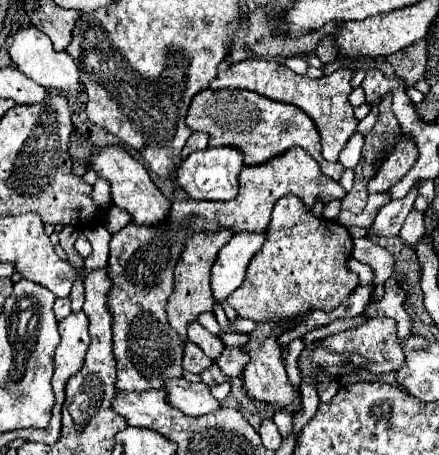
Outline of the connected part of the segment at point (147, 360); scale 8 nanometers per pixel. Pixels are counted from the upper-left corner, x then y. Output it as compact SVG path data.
M292 147L290 151L284 151L282 155L276 155L274 159L268 159L266 163L244 167L240 173L240 191L232 201L174 201L170 211L170 221L158 227L138 227L134 223L126 225L118 233L112 235L110 241L110 259L108 259L108 277L112 281L112 287L106 295L108 309L112 313L112 331L114 331L114 357L118 363L118 391L150 391L150 389L166 389L166 379L170 377L182 377L182 355L186 341L178 339L178 333L172 331L168 319L166 319L166 303L168 297L174 293L172 289L172 271L174 265L180 259L180 253L184 251L186 233L204 229L214 231L218 225L226 225L230 229L238 231L264 231L270 223L270 213L274 209L274 203L284 195L296 195L300 197L308 209L312 209L316 197L322 197L324 201L334 201L344 197L344 189L330 177L322 175L318 163L306 155L300 147Z

